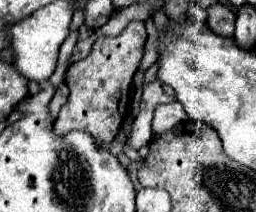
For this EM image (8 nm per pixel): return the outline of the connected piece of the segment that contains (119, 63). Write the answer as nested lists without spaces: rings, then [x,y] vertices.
[[[133,20],[119,36],[99,36],[87,58],[73,62],[67,68],[65,84],[69,86],[69,98],[61,106],[53,124],[55,134],[67,134],[71,130],[85,130],[93,136],[97,146],[113,142],[119,126],[129,114],[131,80],[141,64],[145,52],[147,32],[141,20]]]

